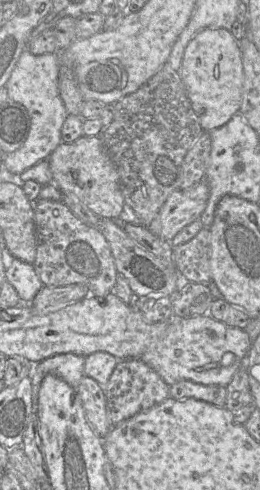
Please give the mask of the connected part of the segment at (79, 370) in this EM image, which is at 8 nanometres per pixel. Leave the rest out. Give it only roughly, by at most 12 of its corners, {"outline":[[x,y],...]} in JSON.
{"outline":[[61,353],[33,364],[33,407],[47,374],[75,389],[85,375],[84,356]]}

